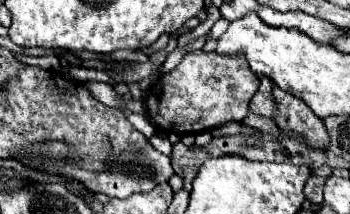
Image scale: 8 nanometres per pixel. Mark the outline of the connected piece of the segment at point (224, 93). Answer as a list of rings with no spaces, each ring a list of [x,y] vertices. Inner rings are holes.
[[[195,50],[185,54],[185,58],[179,62],[179,66],[173,72],[159,76],[151,84],[151,88],[147,90],[145,108],[153,124],[163,130],[177,134],[199,134],[231,120],[241,122],[249,114],[249,102],[257,90],[259,90],[259,78],[249,70],[249,64],[247,60],[243,60],[243,56],[221,56],[217,52],[207,54],[203,50]]]

